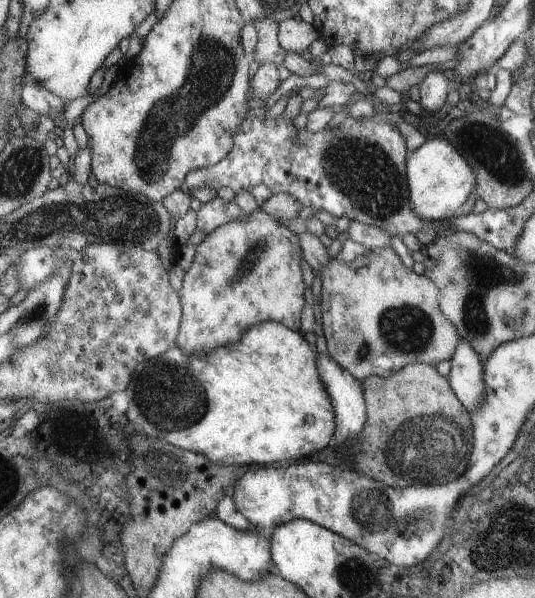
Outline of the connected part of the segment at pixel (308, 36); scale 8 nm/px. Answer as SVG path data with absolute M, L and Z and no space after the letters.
M284 19L278 23L278 44L285 52L301 55L303 51L320 35L313 29L312 24L293 19Z

